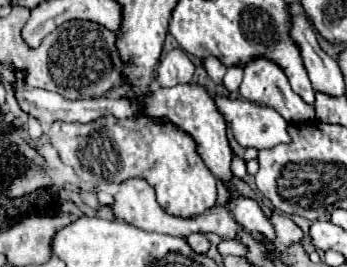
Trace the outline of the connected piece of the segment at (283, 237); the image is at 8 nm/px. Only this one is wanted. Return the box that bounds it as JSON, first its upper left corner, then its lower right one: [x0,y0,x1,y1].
[271,214,303,246]

